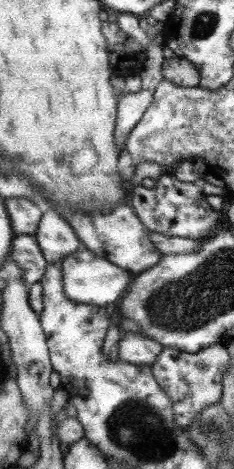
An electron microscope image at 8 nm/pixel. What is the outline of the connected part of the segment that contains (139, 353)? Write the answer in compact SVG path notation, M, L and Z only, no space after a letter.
M127 332L117 341L118 359L131 365L150 365L162 345L141 334Z

